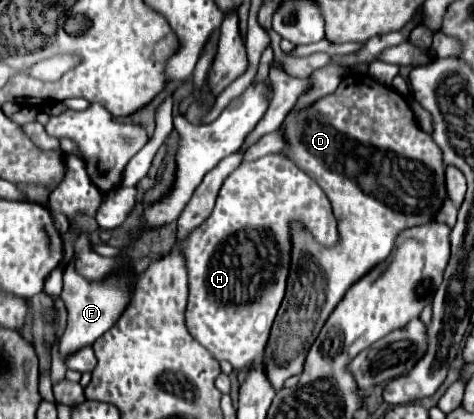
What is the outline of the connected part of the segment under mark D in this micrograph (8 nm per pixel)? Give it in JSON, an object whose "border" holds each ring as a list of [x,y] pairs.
{"border":[[[348,73],[332,95],[322,97],[308,109],[292,109],[280,131],[288,141],[288,149],[282,153],[292,157],[296,165],[300,165],[300,169],[304,169],[328,195],[338,223],[340,241],[332,247],[324,247],[302,225],[292,223],[292,265],[288,273],[288,289],[276,315],[274,329],[268,339],[268,357],[264,361],[274,389],[282,389],[288,377],[302,371],[310,345],[348,287],[390,255],[394,239],[402,229],[432,221],[434,213],[448,197],[440,149],[432,137],[416,125],[407,100],[391,87],[374,81],[370,75]]]}

